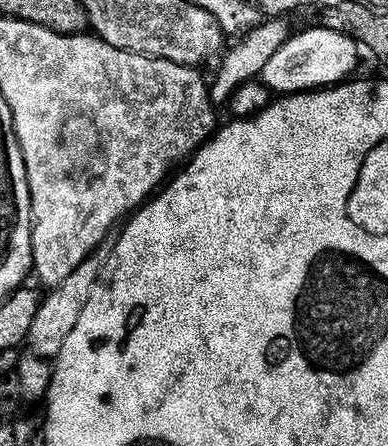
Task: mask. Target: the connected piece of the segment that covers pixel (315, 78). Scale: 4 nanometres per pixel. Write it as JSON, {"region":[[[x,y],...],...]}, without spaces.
{"region":[[[314,24],[299,33],[297,31],[287,37],[286,41],[265,63],[259,78],[268,85],[270,91],[280,95],[289,95],[300,91],[312,91],[318,87],[330,87],[348,79],[361,54],[357,41],[349,35],[341,34]]]}

